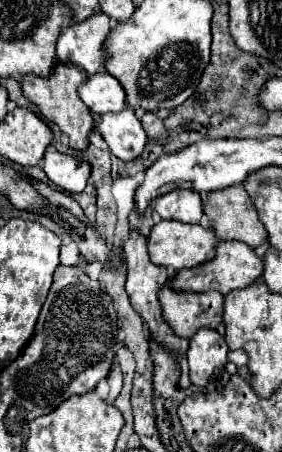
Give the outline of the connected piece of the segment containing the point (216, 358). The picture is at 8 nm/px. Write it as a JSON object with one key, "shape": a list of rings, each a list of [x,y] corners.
{"shape":[[[202,327],[192,339],[186,351],[188,367],[190,367],[190,381],[198,387],[208,387],[210,377],[224,369],[228,363],[226,359],[228,345],[224,337],[216,329]]]}

